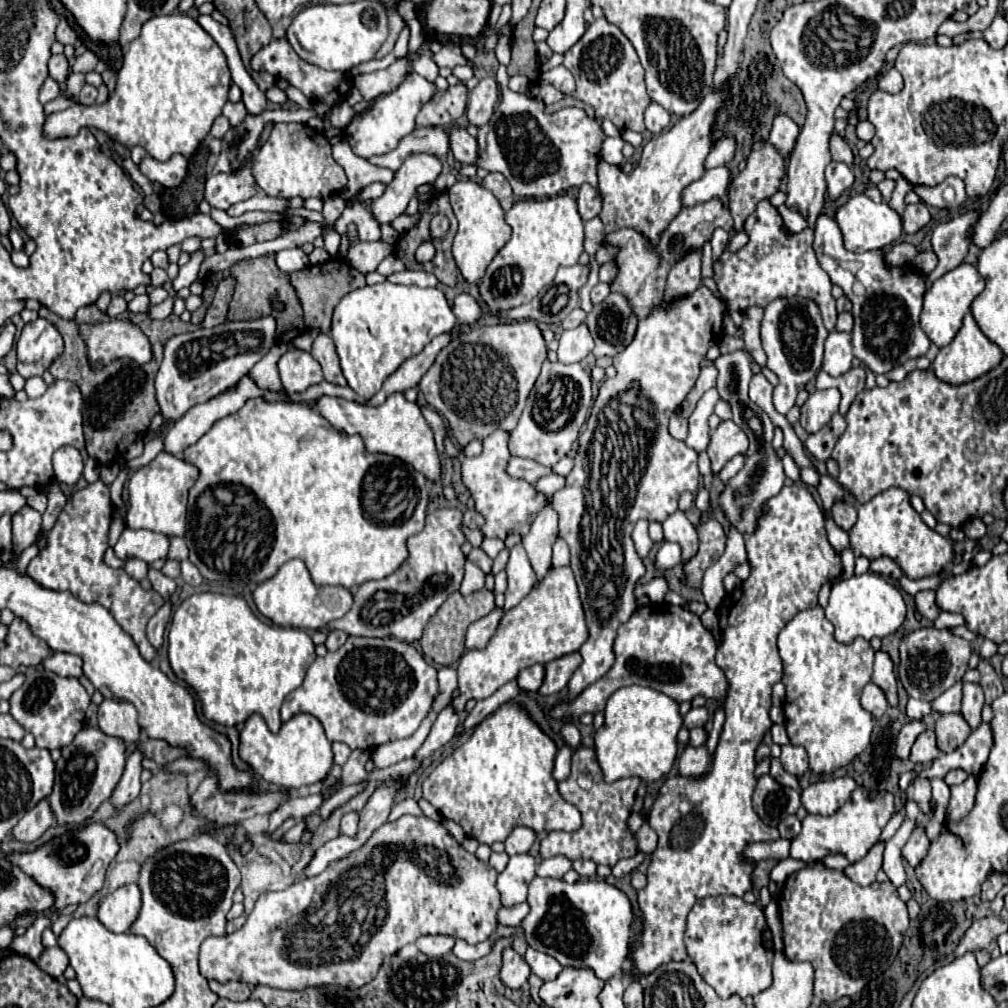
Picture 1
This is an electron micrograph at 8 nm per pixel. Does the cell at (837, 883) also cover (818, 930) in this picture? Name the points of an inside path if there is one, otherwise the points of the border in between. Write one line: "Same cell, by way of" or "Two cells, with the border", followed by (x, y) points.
Same cell, by way of (821, 933)

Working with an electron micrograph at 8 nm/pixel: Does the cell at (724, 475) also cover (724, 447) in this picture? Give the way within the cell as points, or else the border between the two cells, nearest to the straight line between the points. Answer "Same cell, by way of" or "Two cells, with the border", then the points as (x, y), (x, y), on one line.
Two cells, with the border (715, 473), (721, 471), (723, 466), (735, 456), (743, 455)

